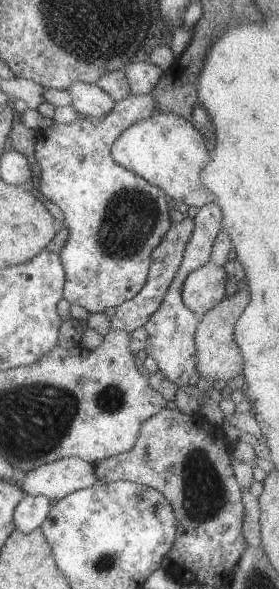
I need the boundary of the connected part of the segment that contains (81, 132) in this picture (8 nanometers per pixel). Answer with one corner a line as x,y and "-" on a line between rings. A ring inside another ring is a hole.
150,94
129,95
114,101
113,108
103,118
79,116
66,125
53,121
36,135
34,185
61,210
63,226
68,230
66,242
58,254
64,268
62,298
89,314
103,312
109,306
116,307
141,290
150,265
150,252
161,242
172,223
166,194
110,157
111,145
118,134
134,122
154,114
154,110
155,102

